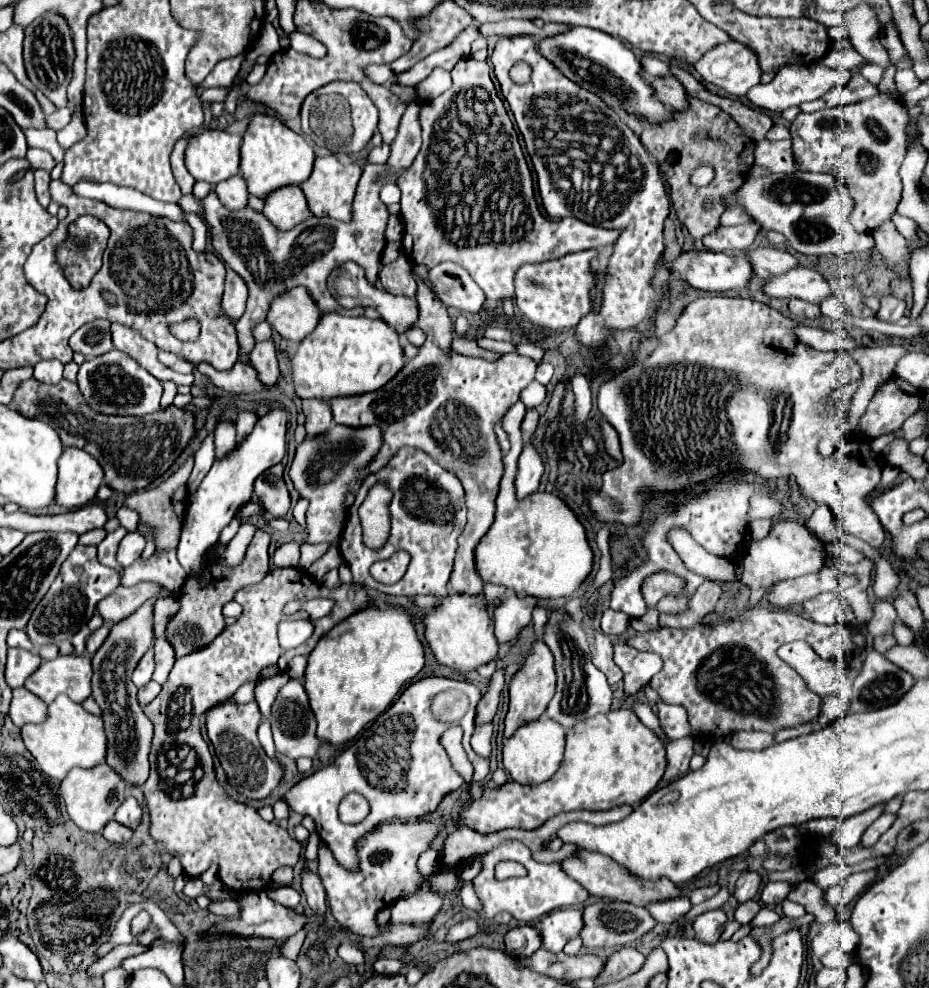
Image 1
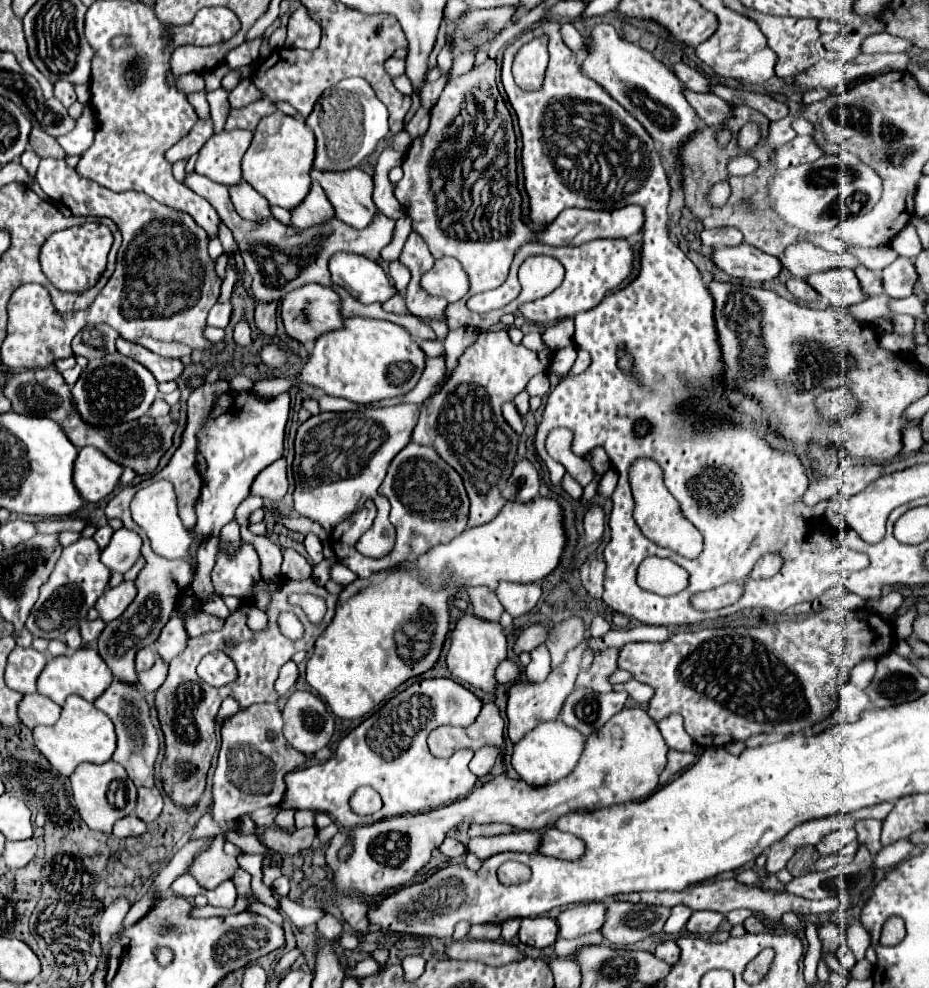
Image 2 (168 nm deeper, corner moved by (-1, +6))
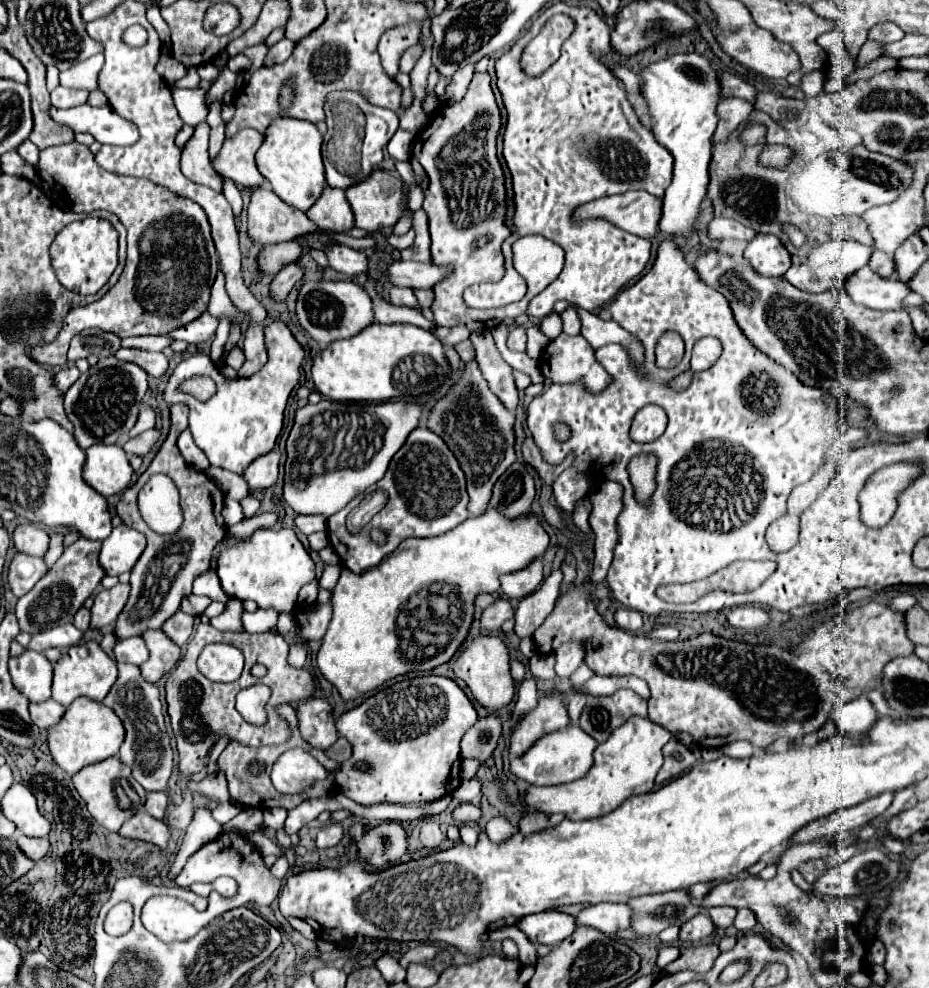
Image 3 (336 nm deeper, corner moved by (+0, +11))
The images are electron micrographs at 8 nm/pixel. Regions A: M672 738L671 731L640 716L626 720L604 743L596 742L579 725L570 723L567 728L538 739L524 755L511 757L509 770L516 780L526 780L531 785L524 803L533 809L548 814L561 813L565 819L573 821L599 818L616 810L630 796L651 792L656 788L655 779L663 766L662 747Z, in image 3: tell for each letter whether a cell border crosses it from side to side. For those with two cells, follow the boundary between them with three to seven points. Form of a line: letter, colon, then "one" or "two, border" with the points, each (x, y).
A: two, border (599, 743), (592, 755), (594, 764), (586, 775), (568, 783), (531, 786)

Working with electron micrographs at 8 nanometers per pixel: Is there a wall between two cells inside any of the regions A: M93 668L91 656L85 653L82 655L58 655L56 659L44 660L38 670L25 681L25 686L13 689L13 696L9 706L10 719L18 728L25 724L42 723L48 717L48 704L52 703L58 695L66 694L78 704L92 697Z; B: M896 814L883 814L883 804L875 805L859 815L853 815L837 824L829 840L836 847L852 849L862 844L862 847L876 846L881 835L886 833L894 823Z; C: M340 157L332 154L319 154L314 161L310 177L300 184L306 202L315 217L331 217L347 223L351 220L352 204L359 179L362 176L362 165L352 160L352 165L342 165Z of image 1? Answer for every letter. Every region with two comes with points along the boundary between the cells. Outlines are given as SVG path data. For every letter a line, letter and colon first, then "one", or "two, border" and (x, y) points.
A: two, border (24, 688), (33, 692), (47, 704)
B: two, border (882, 814), (863, 831), (859, 839), (860, 843)
C: one

